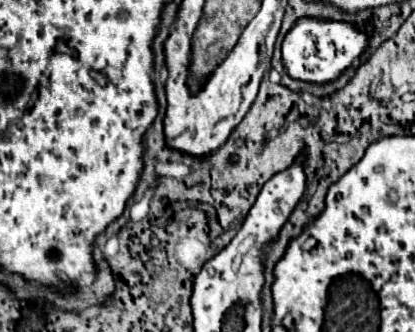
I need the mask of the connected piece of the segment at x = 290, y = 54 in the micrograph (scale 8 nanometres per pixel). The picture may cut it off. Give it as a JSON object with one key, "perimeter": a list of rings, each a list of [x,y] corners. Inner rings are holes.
{"perimeter":[[[301,17],[287,31],[281,45],[281,61],[289,77],[321,85],[335,81],[345,69],[353,65],[369,49],[369,39],[373,35],[373,25],[365,23],[363,29],[355,29],[355,25],[347,21],[323,21],[315,17]]]}

